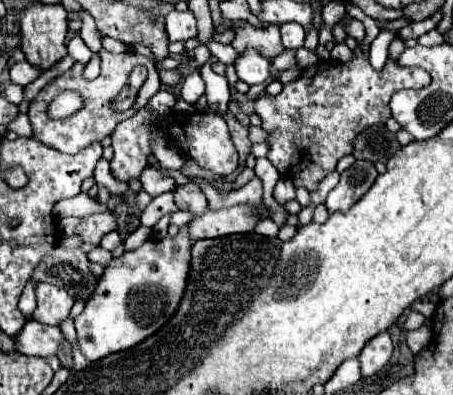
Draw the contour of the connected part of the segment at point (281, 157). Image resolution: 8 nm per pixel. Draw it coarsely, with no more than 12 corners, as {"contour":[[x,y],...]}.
{"contour":[[362,46],[254,102],[268,160],[314,192],[430,74]]}

